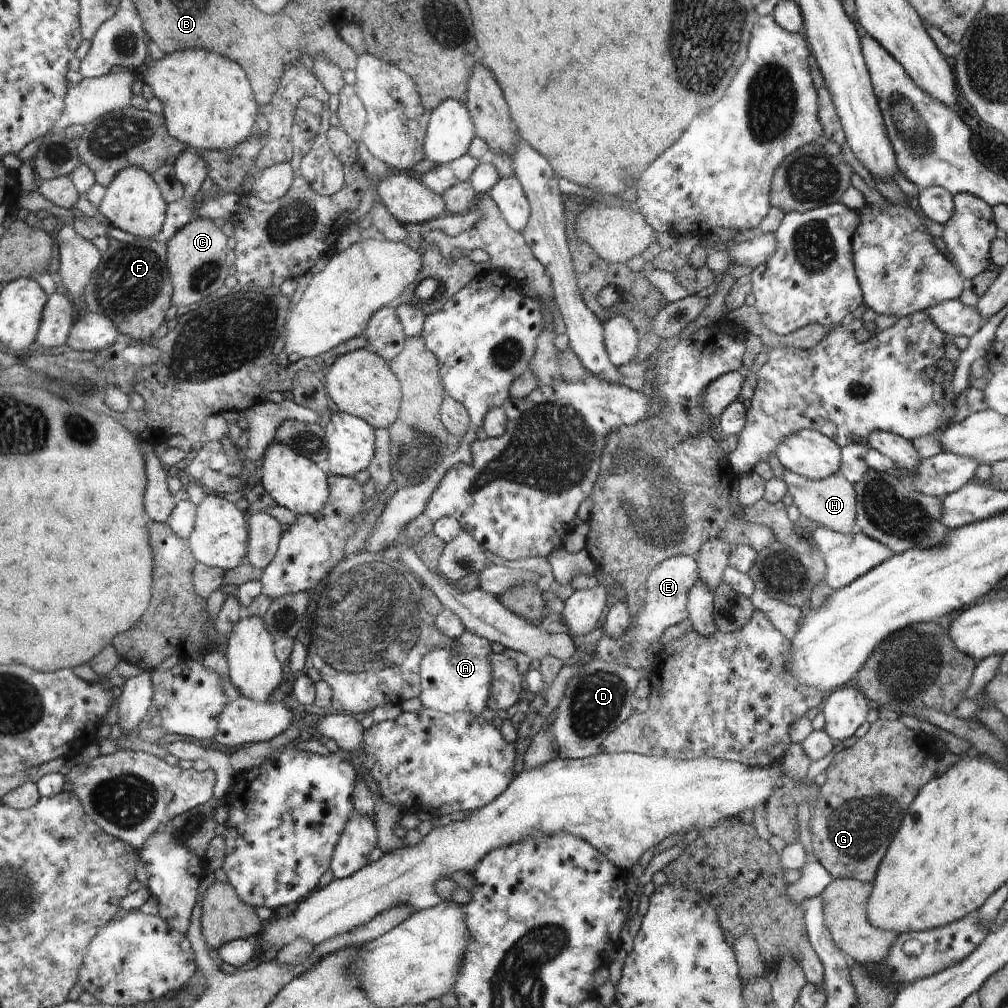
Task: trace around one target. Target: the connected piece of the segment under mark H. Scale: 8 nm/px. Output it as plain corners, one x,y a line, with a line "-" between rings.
785,470
784,476
787,491
792,495
794,505
803,518
808,518
820,527
840,532
853,534
856,530
855,520
858,518
858,497
855,487
848,482
844,475
836,473
822,480
812,480
806,476

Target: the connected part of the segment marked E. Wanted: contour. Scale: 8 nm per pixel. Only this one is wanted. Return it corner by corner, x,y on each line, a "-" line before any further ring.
697,554
680,555
663,560
658,567
648,575
646,582
646,594
644,595
644,608
631,620
631,626
622,638
610,638
602,635
596,644
595,656
604,662
616,662
630,668
649,669
654,665
650,656
650,646
658,640
670,626
680,624
689,618
687,599
690,597
691,588
699,579
699,566

